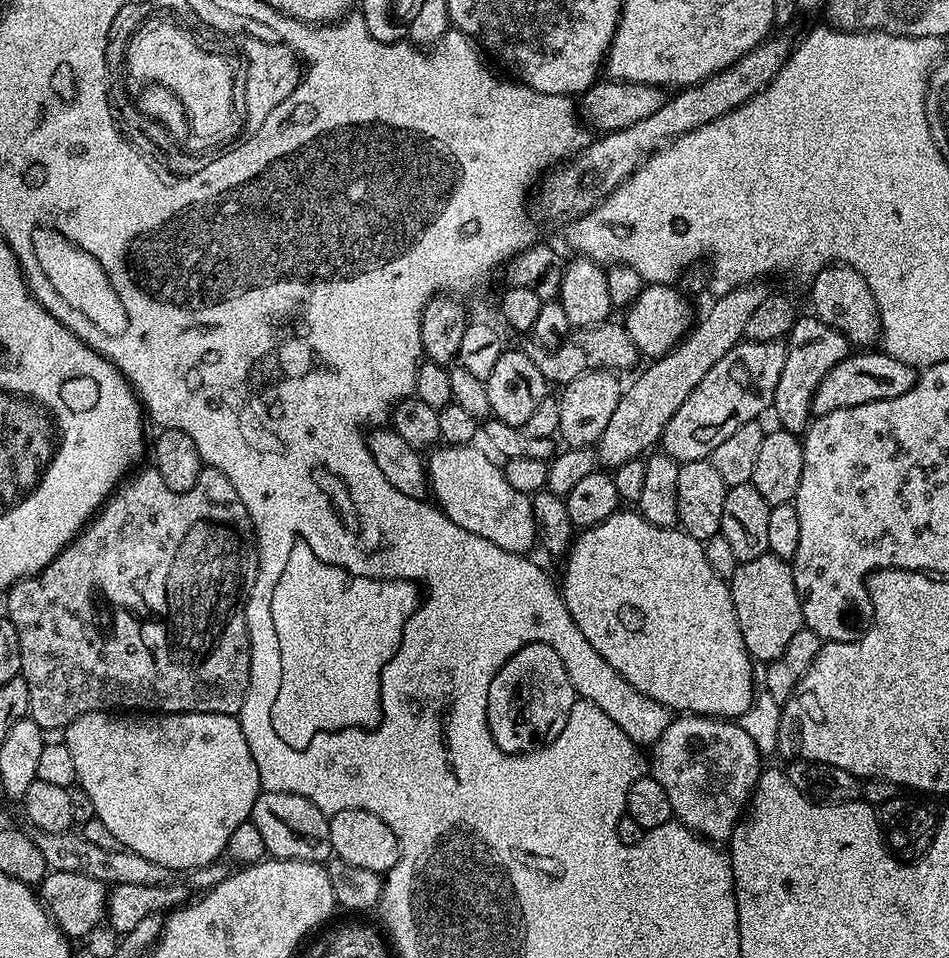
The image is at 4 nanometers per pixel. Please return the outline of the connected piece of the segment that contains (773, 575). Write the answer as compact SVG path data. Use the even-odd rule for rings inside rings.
M771 554L737 563L730 587L738 630L742 630L742 642L746 642L748 655L756 662L776 660L778 654L786 650L790 638L805 627L791 563Z

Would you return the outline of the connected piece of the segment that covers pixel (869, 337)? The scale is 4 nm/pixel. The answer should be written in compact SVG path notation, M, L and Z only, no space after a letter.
M833 263L827 268L820 269L811 277L812 308L811 311L822 322L837 330L848 339L849 345L860 350L873 347L876 339L881 339L880 311L876 305L876 294L866 286L866 278L858 274L849 264Z

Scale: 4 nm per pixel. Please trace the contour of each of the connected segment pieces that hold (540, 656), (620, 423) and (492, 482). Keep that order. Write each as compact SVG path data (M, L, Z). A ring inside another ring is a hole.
M527 644L494 674L488 691L488 729L503 752L531 752L558 738L578 697L555 649Z
M749 282L716 296L708 313L695 321L688 335L671 352L653 359L649 363L652 365L629 388L627 385L621 391L618 407L598 441L598 460L605 469L614 470L622 466L622 462L641 459L652 450L647 448L656 448L661 443L661 436L670 418L678 412L682 402L690 398L690 392L709 373L710 366L714 366L718 358L745 339L746 322L750 322L754 310L758 310L758 305L766 302L770 295L770 288L764 284L767 283Z
M449 444L437 447L431 453L433 456L427 457L430 492L433 497L436 495L435 503L440 511L445 512L458 526L470 530L470 534L478 534L507 552L531 553L532 543L534 546L538 540L538 527L531 499L526 494L514 490L514 486L510 486L510 482L504 480L503 467L499 463L495 464L482 449L476 447L472 444Z

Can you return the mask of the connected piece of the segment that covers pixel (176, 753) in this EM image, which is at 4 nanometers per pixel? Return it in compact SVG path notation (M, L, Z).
M87 712L73 720L62 732L62 743L74 754L74 770L78 787L90 794L90 802L94 802L96 819L106 825L106 830L118 838L121 848L142 854L142 858L150 858L150 862L161 864L172 869L173 873L186 874L191 868L215 864L225 855L230 834L242 822L250 819L254 810L254 802L261 794L258 766L254 766L254 754L250 754L250 746L246 746L246 734L242 734L242 726L235 716L214 714L213 712L174 712L171 714L113 714L112 712Z

